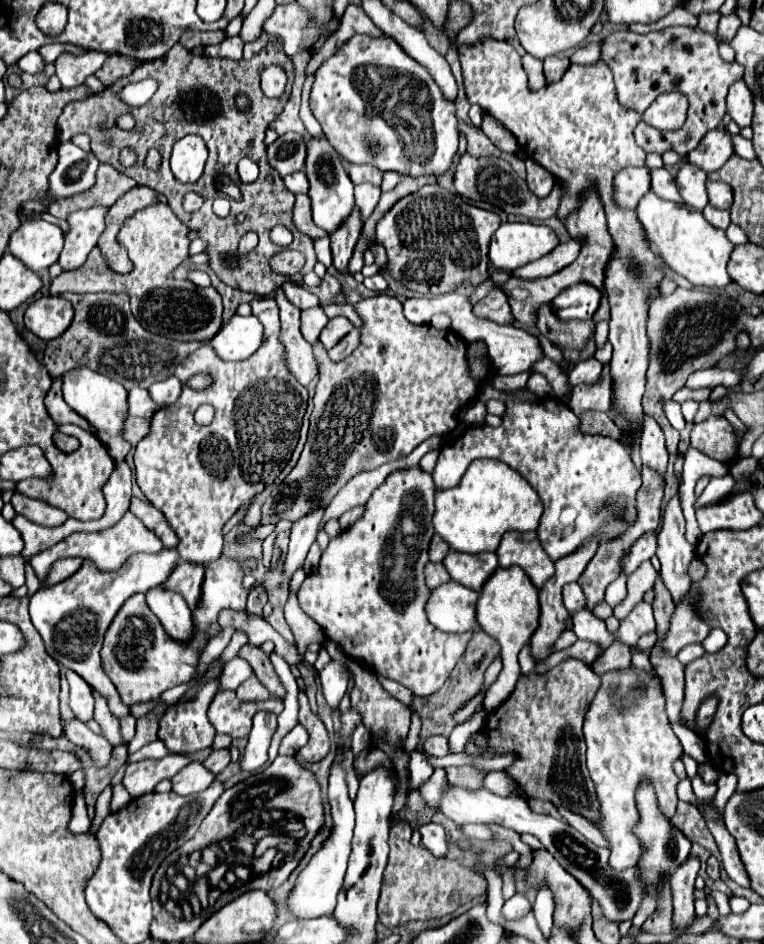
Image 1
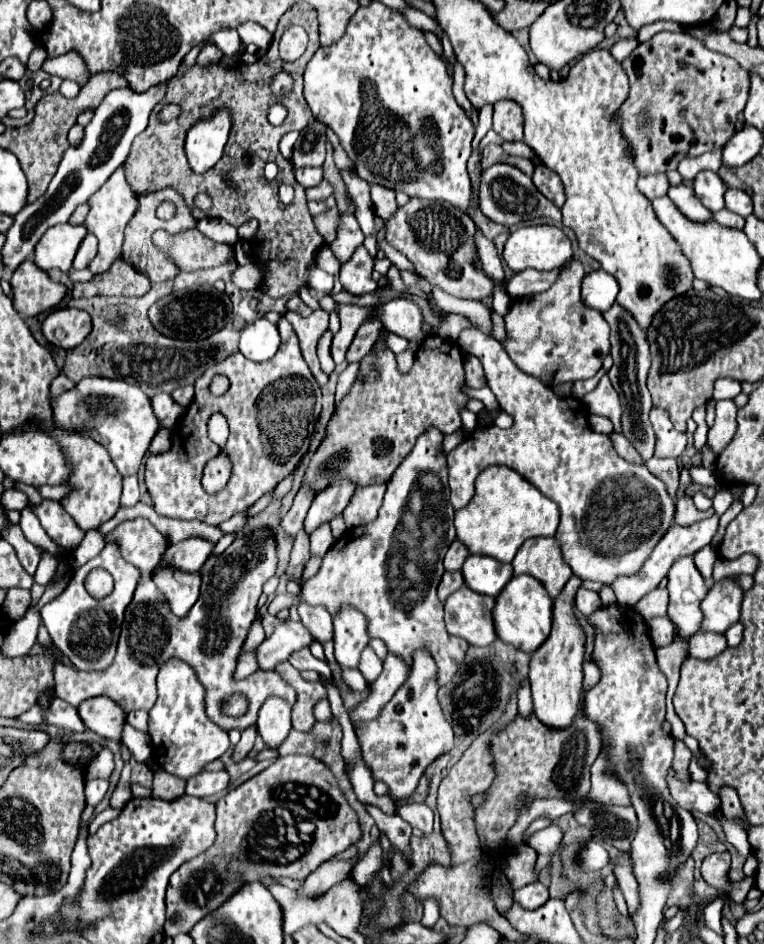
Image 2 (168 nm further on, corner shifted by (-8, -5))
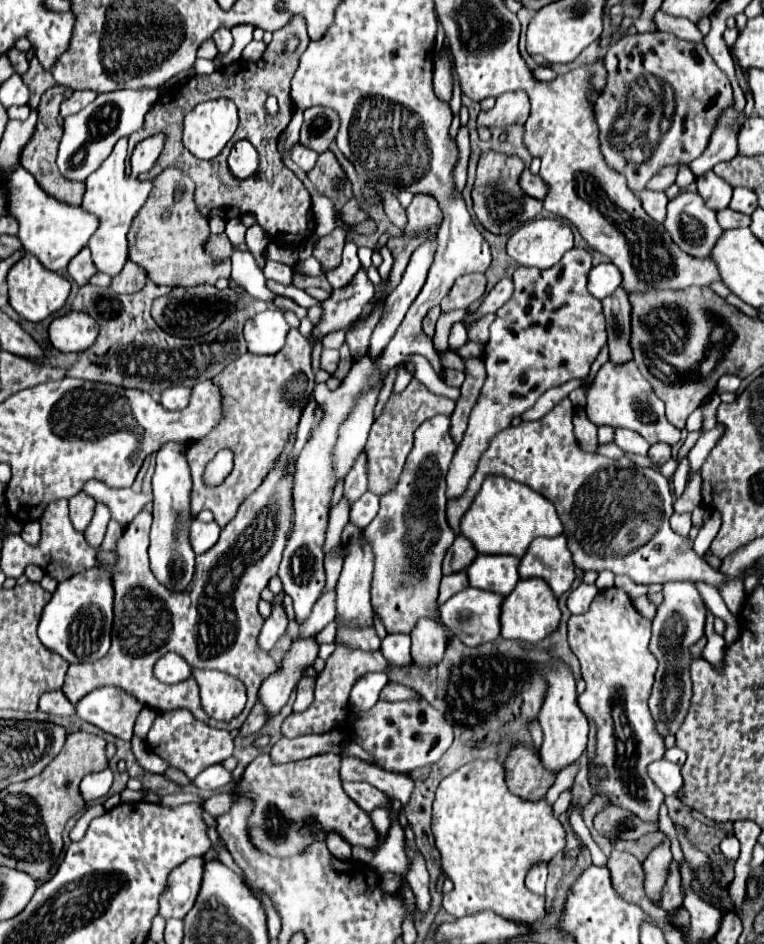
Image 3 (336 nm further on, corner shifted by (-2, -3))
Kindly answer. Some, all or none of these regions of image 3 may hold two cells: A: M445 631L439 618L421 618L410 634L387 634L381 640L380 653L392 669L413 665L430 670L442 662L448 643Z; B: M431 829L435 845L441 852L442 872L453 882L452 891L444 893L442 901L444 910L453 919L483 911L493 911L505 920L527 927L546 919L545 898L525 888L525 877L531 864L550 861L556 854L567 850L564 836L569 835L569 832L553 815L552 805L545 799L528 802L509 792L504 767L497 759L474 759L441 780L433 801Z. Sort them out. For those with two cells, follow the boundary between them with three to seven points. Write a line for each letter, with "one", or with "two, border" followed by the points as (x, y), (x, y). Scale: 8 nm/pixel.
A: two, border (409, 634), (410, 657), (413, 664)
B: one

